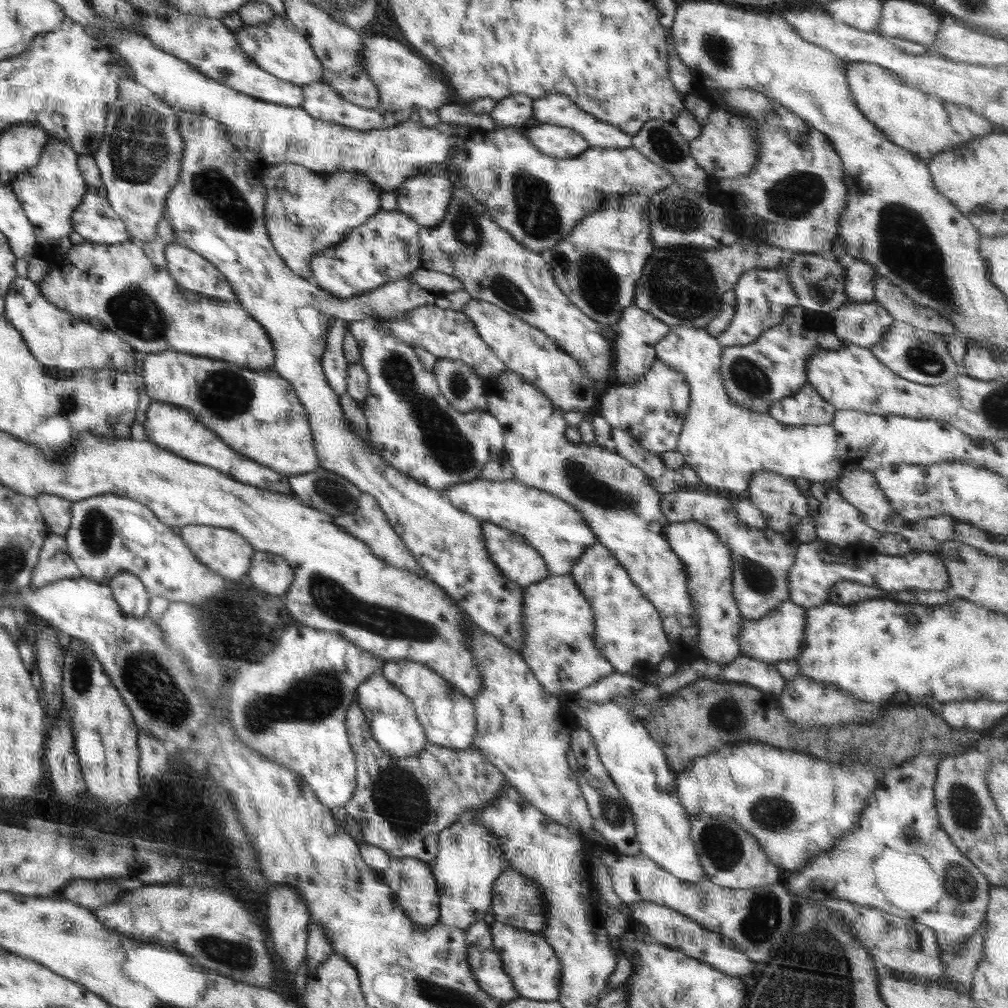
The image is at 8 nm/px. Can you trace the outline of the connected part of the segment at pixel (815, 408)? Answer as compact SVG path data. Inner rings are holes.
M807 382L796 394L772 404L768 413L787 426L820 426L832 422L836 409Z

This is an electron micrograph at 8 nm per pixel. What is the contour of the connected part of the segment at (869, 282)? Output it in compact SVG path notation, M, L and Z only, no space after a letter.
M854 259L847 266L846 280L844 280L844 291L846 291L847 302L864 303L874 299L874 278L877 274L874 265L864 259Z

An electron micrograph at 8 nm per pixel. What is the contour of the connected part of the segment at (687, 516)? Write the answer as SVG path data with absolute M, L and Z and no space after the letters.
M681 489L670 494L664 494L660 508L664 517L670 523L679 523L684 521L696 521L697 523L708 525L710 529L716 531L716 535L722 541L728 543L731 555L732 572L732 588L733 595L742 618L748 620L758 620L766 614L770 614L772 610L776 610L784 600L790 598L788 573L792 569L795 562L797 548L801 545L800 540L794 532L778 532L768 528L764 530L756 530L756 528L748 528L744 522L738 520L738 516L734 514L729 494L713 489L710 492L706 490Z

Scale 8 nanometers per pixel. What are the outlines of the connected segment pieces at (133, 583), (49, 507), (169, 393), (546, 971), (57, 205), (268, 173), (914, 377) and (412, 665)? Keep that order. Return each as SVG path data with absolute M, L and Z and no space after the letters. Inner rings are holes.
M120 572L111 580L110 588L126 615L144 617L148 610L148 591L140 577L132 572Z
M57 495L40 496L35 500L40 504L50 532L65 535L70 526L72 502Z
M166 351L145 354L142 381L152 401L160 401L188 409L206 428L210 428L228 447L272 468L281 475L301 475L320 468L315 452L308 413L300 405L293 386L275 370L246 369L234 363L185 352Z
M500 922L491 924L493 950L502 959L503 970L511 977L521 997L530 1000L556 1001L561 986L562 969L554 950L538 932L526 931Z
M50 135L40 154L40 162L34 168L20 172L10 184L23 204L28 220L34 225L36 238L44 250L52 245L63 251L72 248L73 244L67 241L70 233L74 232L70 216L82 204L89 190L80 172L79 154L75 149Z
M282 163L273 166L258 168L262 183L266 187L266 204L264 204L264 219L270 241L276 249L276 254L288 268L296 275L311 280L310 259L314 253L318 253L328 247L332 247L344 241L347 233L364 224L370 216L374 216L380 206L380 194L382 190L372 183L368 177L356 174L356 172L336 172L332 174L322 173L306 167Z
M893 320L880 342L869 348L872 354L898 376L918 384L936 386L957 378L961 370L947 348L944 336Z
M407 658L385 662L379 673L409 698L428 743L457 749L467 749L472 745L477 720L471 697L454 689L444 677L425 664Z

